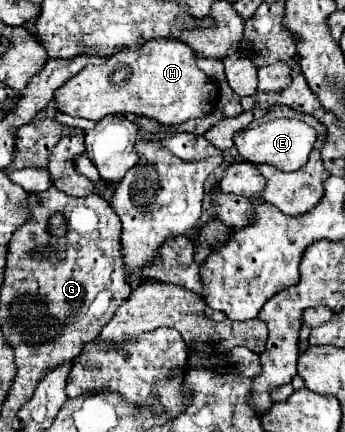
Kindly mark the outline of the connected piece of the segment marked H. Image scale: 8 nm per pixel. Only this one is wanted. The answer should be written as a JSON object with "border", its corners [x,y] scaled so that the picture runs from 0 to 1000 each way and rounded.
{"border":[[[441,90],[406,113],[359,113],[296,150],[255,150],[157,211],[168,257],[284,280],[325,262],[394,262],[475,289],[522,289],[614,262],[632,243],[626,192],[574,160],[568,127],[516,90]]]}

